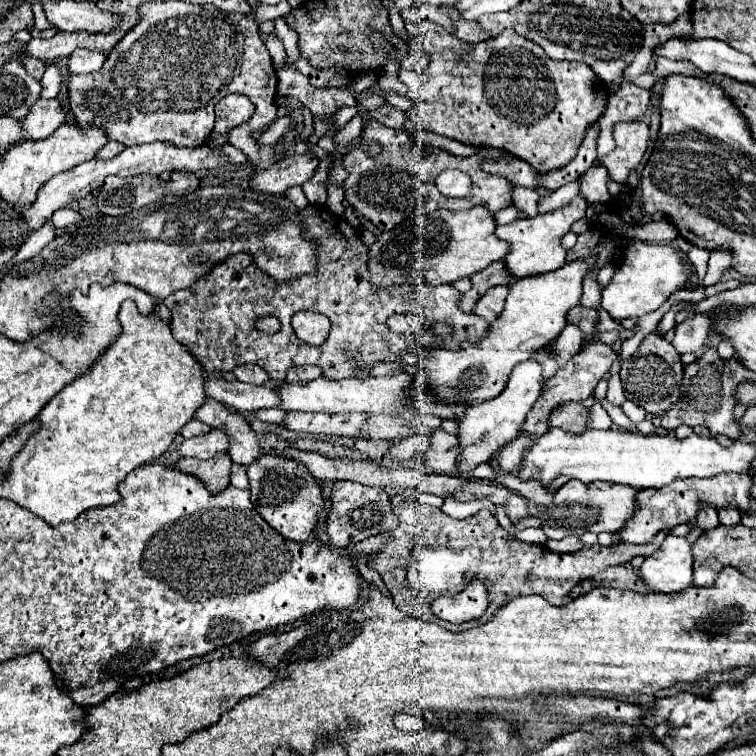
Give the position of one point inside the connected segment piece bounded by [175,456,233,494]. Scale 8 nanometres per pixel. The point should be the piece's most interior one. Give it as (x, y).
(214, 473)

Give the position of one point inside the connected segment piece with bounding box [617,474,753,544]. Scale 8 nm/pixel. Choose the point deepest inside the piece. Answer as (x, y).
(677, 503)

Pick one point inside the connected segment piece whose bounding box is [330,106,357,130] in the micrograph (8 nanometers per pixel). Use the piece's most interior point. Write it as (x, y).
(345, 114)

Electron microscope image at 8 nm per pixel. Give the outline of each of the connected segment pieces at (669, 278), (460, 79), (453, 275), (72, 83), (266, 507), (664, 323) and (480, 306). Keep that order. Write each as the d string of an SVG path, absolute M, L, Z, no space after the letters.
M629 240L623 264L615 270L609 284L603 288L599 306L609 312L617 322L627 318L639 318L657 310L673 292L685 288L689 280L689 268L679 256L679 250L665 244L645 244L641 240Z
M419 22L417 26L421 46L429 54L429 66L423 70L425 82L429 84L429 100L425 100L423 110L417 110L425 130L471 146L509 152L529 162L539 174L559 170L577 156L587 126L597 122L603 114L609 96L607 86L589 66L551 60L535 42L515 34L513 30L503 30L503 34L479 44L467 44L433 22Z
M475 206L467 212L451 212L451 210L435 210L427 216L403 220L393 230L387 230L377 236L377 240L369 246L367 268L371 272L371 284L391 288L407 284L405 270L423 270L423 282L429 286L449 284L459 278L467 278L475 274L475 270L483 270L495 260L501 260L507 254L507 242L495 238L495 220L493 214L485 206Z
M145 2L141 6L141 20L139 20L139 24L131 32L127 32L123 36L123 40L117 42L117 46L109 52L109 56L105 60L105 66L99 72L93 72L93 74L71 74L69 80L67 80L67 90L69 90L69 110L71 110L71 114L75 116L75 122L81 128L87 128L87 126L103 128L109 140L121 142L123 146L135 146L135 144L147 144L147 142L169 142L173 146L185 146L185 148L187 146L189 148L203 146L209 140L211 132L213 132L213 108L215 108L215 104L221 98L225 98L227 94L241 92L241 94L249 96L249 100L255 104L255 114L249 121L233 128L228 133L228 141L235 148L243 150L257 168L265 168L265 166L269 166L275 160L273 146L259 148L257 142L251 136L253 131L258 131L261 126L269 126L277 118L277 100L275 100L275 96L277 96L277 76L275 76L275 68L273 68L273 62L271 62L271 56L263 48L263 40L259 36L259 28L255 24L253 12L247 14L245 18L227 18L221 10L215 10L213 6L195 6L195 4L187 4L187 2Z
M269 454L257 458L247 468L247 476L249 476L251 502L255 510L261 514L261 518L283 538L293 542L307 542L307 538L317 526L319 512L323 510L319 480L315 480L301 462Z
M679 302L679 304L675 304L675 306L673 306L665 316L663 316L663 320L659 322L659 326L657 326L657 330L655 330L655 332L657 332L657 334L665 334L667 330L671 330L671 328L675 326L675 312L677 312L677 310L681 310L681 308L685 308L685 304L681 304L681 302Z
M495 286L495 288L487 290L487 294L483 294L483 296L479 298L479 302L475 302L473 312L475 312L477 316L485 318L487 322L493 322L493 320L501 314L501 310L503 310L507 292L509 292L507 286Z

